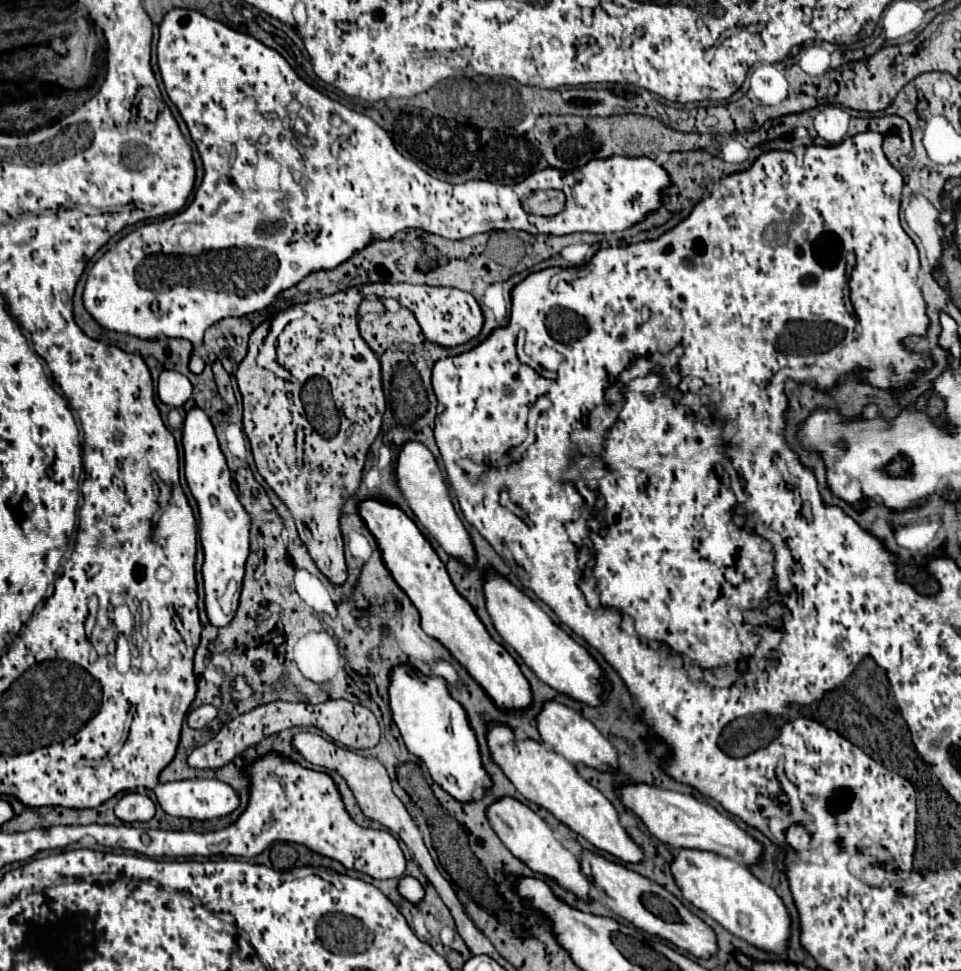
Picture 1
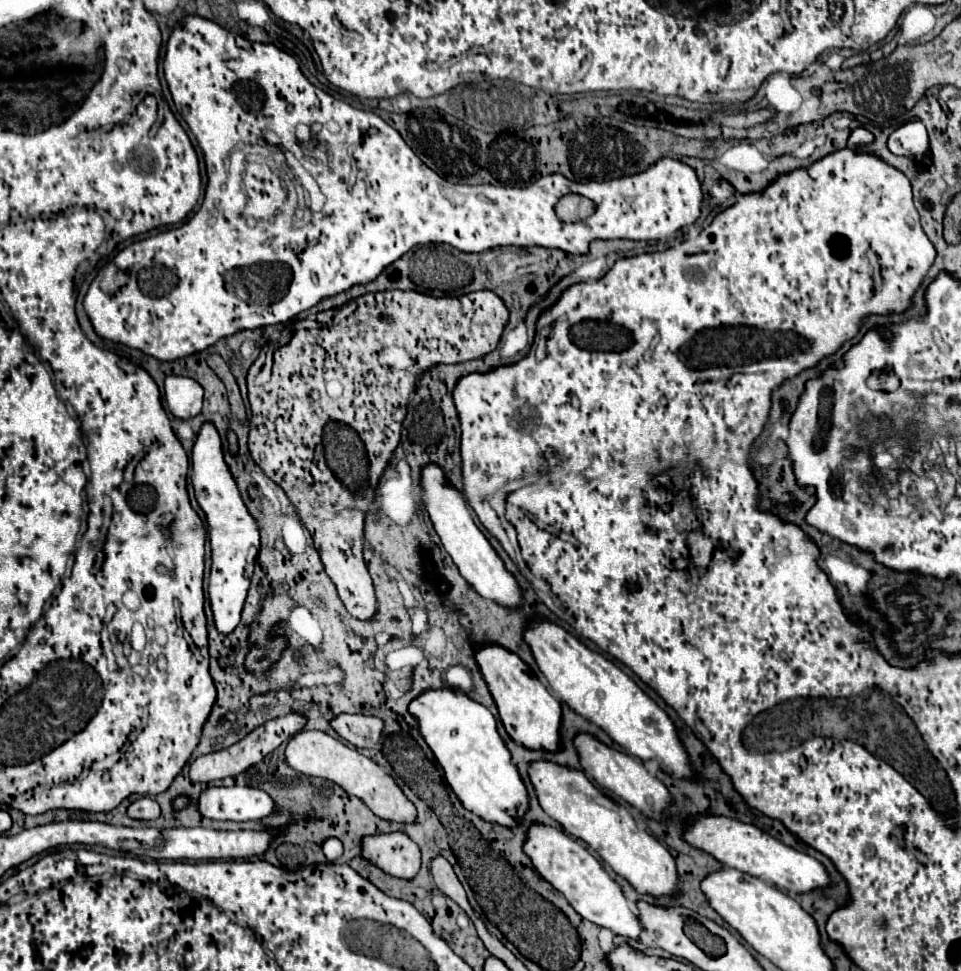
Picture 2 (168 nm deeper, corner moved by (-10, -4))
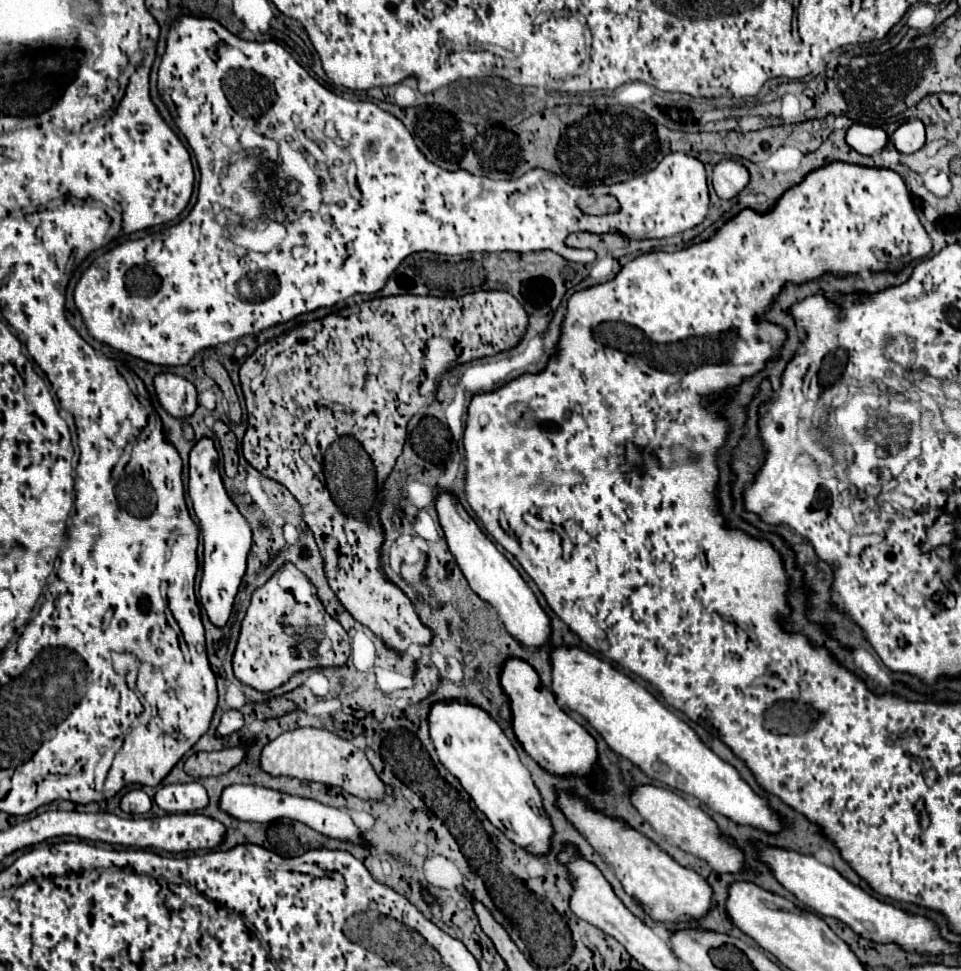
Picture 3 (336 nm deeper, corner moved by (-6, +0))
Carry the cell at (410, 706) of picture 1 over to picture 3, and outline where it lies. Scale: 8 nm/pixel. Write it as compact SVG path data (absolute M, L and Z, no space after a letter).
M460 700L434 702L428 714L428 728L440 762L460 780L480 812L518 846L524 846L534 854L546 854L550 848L552 824L542 810L540 792L536 790L530 772L520 762L518 752L490 714L480 706Z

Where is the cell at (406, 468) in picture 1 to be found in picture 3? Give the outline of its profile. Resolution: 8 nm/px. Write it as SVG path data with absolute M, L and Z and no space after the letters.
M438 492L436 496L436 512L440 526L444 530L444 538L452 556L456 558L462 574L466 576L470 588L488 604L492 604L504 622L506 630L526 648L542 646L550 636L550 618L540 608L534 592L528 588L518 570L504 558L504 554L490 542L490 538L478 528L472 516L464 510L458 498L450 492Z

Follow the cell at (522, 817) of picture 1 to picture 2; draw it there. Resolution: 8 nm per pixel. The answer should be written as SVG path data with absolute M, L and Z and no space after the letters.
M532 826L528 830L528 840L524 852L532 858L534 868L544 880L548 880L556 890L560 890L570 906L588 922L594 922L602 928L610 928L614 934L620 934L630 940L642 940L642 926L636 912L630 908L620 886L606 874L598 860L574 838L562 830L550 826Z

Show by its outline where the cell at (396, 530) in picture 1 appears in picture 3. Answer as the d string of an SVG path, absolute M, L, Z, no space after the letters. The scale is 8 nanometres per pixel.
M508 658L500 672L500 684L504 694L510 698L512 710L512 728L522 744L522 748L548 772L564 776L564 774L580 774L588 776L596 762L596 742L594 738L574 722L558 704L552 692L542 688L538 672L520 658Z

